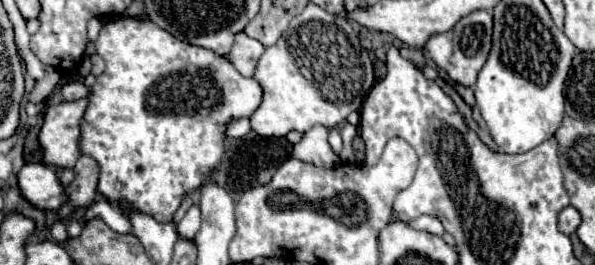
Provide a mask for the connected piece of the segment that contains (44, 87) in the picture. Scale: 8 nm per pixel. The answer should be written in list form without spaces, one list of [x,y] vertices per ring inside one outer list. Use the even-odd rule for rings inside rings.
[[[46,67],[44,79],[36,81],[36,87],[34,87],[32,93],[28,95],[28,101],[32,101],[32,103],[44,103],[44,101],[52,95],[52,91],[56,89],[58,81],[60,81],[60,75],[58,75],[54,69]]]

